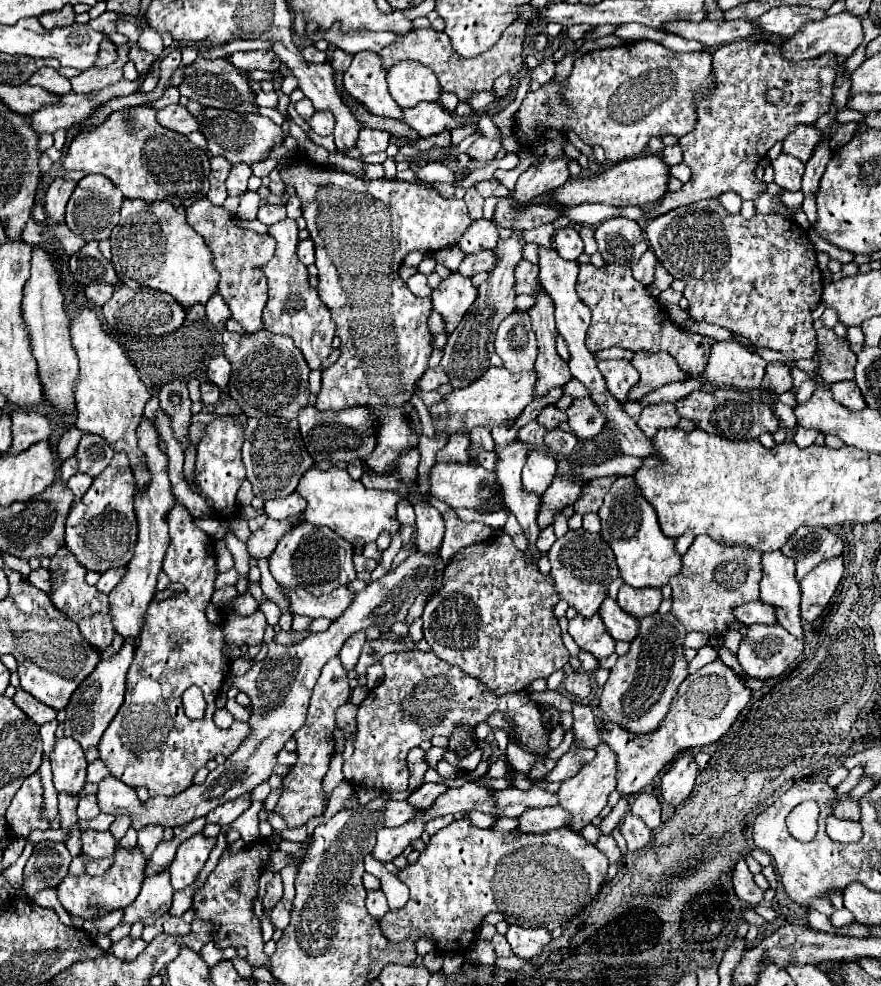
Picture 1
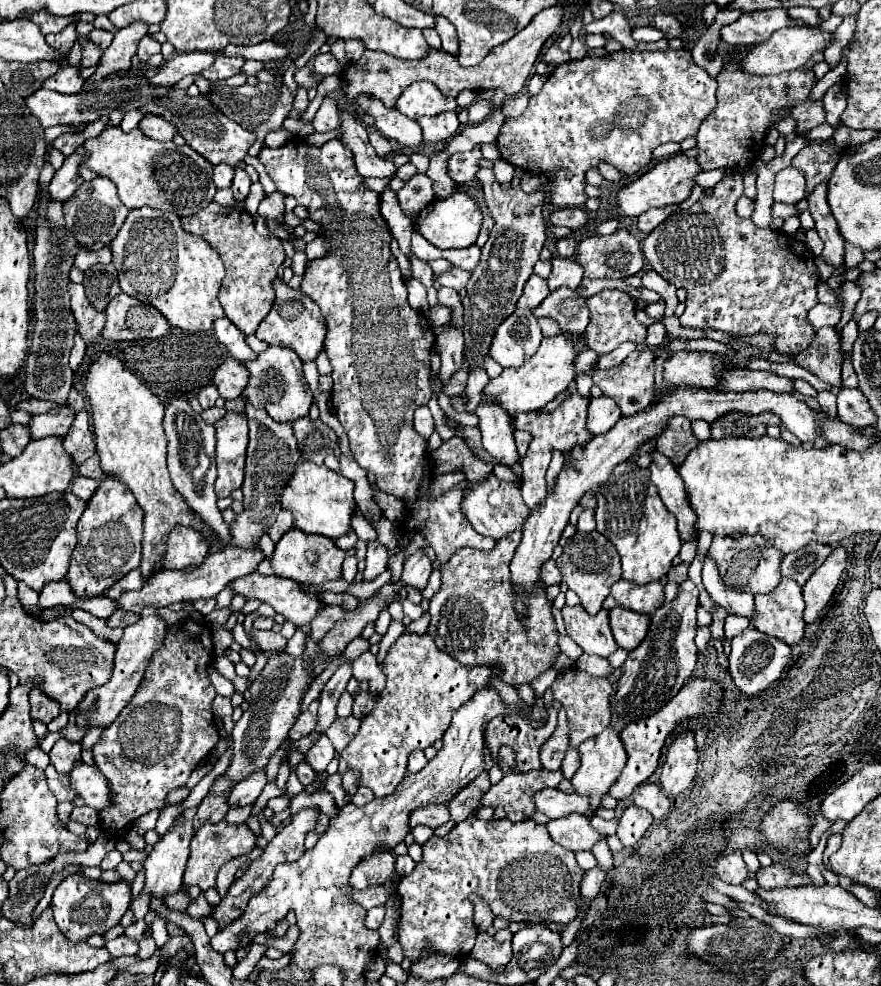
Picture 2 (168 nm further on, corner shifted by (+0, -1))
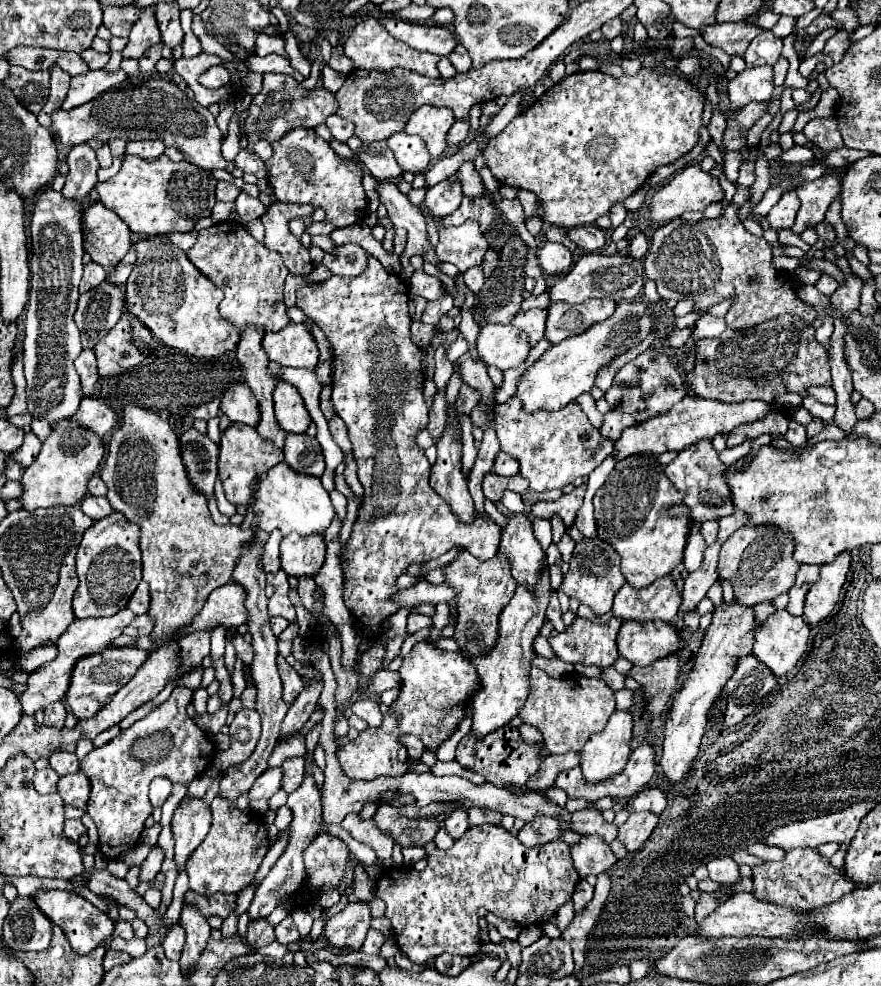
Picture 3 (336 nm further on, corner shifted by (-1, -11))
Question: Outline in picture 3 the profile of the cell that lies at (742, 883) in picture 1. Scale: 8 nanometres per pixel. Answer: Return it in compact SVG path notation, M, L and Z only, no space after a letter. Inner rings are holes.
M732 857L714 859L706 867L708 867L708 873L710 873L710 879L716 881L716 883L736 883L740 879L738 863Z

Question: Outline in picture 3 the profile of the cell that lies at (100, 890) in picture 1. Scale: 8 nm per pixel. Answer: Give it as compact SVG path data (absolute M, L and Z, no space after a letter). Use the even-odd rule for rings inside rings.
M40 889L40 891L36 891L32 897L34 897L34 903L38 905L38 909L40 909L54 925L58 925L58 927L64 931L64 935L68 937L72 949L74 949L76 953L80 953L80 955L86 955L86 953L90 953L92 949L96 949L96 947L98 947L108 935L112 935L112 931L114 931L114 921L112 921L106 913L102 913L102 911L98 911L94 905L90 905L86 899L78 897L76 893Z

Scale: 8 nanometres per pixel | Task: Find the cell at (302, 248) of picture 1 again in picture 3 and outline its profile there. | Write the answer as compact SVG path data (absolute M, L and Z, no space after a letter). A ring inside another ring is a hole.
M340 245L336 247L336 253L324 255L322 261L334 275L342 275L342 277L354 277L354 275L362 275L368 267L368 255L360 245Z

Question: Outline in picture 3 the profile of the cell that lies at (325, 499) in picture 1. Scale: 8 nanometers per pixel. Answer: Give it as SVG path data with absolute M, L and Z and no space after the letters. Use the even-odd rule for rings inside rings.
M278 463L260 479L258 491L254 493L252 509L254 509L256 527L260 527L266 533L278 529L282 531L282 535L288 535L292 531L302 533L304 537L310 533L324 533L334 517L334 507L320 479L298 473L290 469L286 463Z

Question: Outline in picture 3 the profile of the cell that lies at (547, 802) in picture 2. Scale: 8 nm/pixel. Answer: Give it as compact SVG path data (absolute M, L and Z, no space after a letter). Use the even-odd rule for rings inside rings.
M582 809L572 813L572 825L570 825L576 833L582 835L600 835L606 843L612 843L618 837L618 827L614 823L606 823L602 813L596 809Z

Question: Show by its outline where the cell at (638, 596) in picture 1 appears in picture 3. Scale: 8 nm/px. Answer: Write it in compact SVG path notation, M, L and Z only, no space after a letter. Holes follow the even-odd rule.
M666 575L644 589L636 589L628 583L622 585L614 597L612 613L624 621L626 619L672 621L678 615L680 605L682 595L676 587L676 581L672 575Z

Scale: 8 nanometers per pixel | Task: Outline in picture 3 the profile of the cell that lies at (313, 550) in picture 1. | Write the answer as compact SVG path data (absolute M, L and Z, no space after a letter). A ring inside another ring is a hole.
M290 533L280 543L282 571L294 577L300 575L312 577L322 567L324 557L326 557L326 543L324 543L324 535L320 533L312 533L308 537Z

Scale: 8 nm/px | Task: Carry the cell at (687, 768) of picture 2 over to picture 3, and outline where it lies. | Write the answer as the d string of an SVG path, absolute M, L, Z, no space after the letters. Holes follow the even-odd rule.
M724 601L720 607L714 609L712 625L708 627L702 639L702 647L696 655L694 667L688 673L682 689L676 693L672 709L664 723L664 743L662 743L664 753L660 765L672 783L678 783L690 771L690 765L698 753L700 739L708 721L708 711L714 705L714 701L720 697L728 679L732 677L736 661L752 653L754 633L756 633L756 615L752 607L740 605L738 601L732 603Z

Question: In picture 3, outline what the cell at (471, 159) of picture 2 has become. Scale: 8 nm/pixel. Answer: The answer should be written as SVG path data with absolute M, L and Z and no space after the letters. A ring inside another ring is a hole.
M450 179L440 181L438 185L426 191L420 211L424 215L430 215L432 219L442 219L458 207L458 201L462 201L462 189L458 181L450 181Z

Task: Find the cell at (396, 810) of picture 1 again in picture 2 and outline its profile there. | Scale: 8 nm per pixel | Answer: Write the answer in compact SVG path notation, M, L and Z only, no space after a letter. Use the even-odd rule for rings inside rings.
M435 803L421 805L411 811L409 829L417 827L417 825L427 825L427 827L435 829L435 827L447 823L449 819L451 819L451 815L449 815L449 811L445 811L445 805L435 805Z

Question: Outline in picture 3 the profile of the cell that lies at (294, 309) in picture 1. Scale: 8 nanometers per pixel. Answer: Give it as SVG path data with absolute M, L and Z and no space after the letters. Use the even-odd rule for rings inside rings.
M290 323L278 333L266 333L262 347L268 359L282 367L314 369L318 363L318 347L306 325Z

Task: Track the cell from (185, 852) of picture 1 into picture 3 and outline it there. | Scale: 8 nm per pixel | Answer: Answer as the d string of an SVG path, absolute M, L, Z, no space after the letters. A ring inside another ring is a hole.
M216 797L212 803L212 827L206 839L194 849L186 861L186 871L190 877L190 889L202 895L214 893L240 893L246 889L270 849L268 829L264 821L250 811L242 811L236 805L228 803L222 797Z

